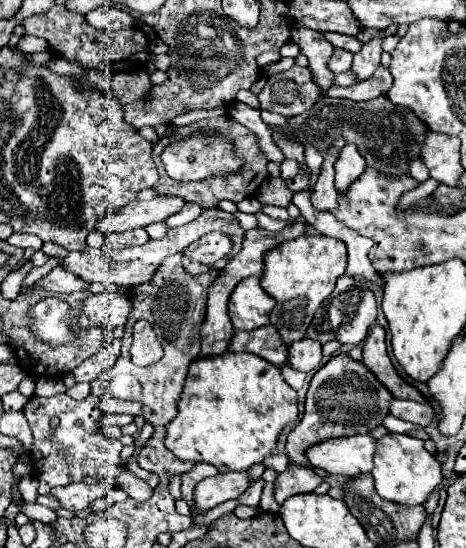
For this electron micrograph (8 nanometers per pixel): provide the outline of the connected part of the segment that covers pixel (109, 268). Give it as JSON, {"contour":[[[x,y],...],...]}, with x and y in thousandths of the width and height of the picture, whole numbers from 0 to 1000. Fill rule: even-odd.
{"contour":[[[455,380],[455,383],[438,383],[421,401],[403,405],[399,412],[382,412],[382,416],[365,416],[361,427],[343,438],[318,438],[313,445],[305,449],[288,449],[288,453],[266,453],[266,456],[245,456],[245,453],[232,453],[232,449],[219,449],[219,453],[180,453],[180,456],[159,456],[159,460],[146,460],[146,467],[133,474],[133,485],[155,496],[159,504],[176,507],[180,515],[219,515],[219,518],[253,518],[253,522],[270,522],[270,526],[283,526],[292,518],[309,518],[318,515],[335,489],[343,485],[343,478],[356,471],[356,467],[369,467],[369,464],[382,464],[395,456],[395,445],[408,445],[416,438],[425,438],[433,431],[433,423],[455,423],[455,420],[468,420],[468,423],[481,423],[485,431],[494,431],[498,445],[506,445],[502,460],[515,456],[515,445],[519,445],[519,427],[524,420],[515,416],[511,401],[472,383],[472,380]]]}

